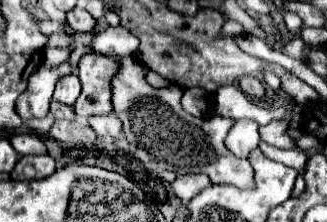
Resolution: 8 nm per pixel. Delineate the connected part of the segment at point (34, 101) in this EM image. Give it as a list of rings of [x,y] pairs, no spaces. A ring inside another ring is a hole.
[[[71,60],[61,62],[59,66],[47,66],[41,64],[35,72],[31,72],[27,90],[17,98],[17,114],[27,120],[27,118],[45,118],[49,112],[49,102],[51,94],[55,88],[55,82],[65,76],[73,74],[75,68]]]

